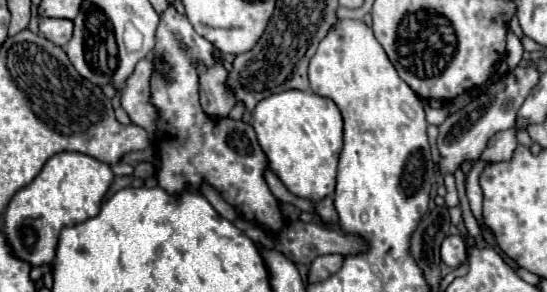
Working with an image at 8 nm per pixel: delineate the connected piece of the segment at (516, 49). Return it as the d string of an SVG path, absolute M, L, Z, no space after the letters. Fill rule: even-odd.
M509 32L507 36L507 56L505 56L505 62L507 62L507 68L517 68L519 62L523 58L523 46L521 42L517 40L517 36L513 32Z

